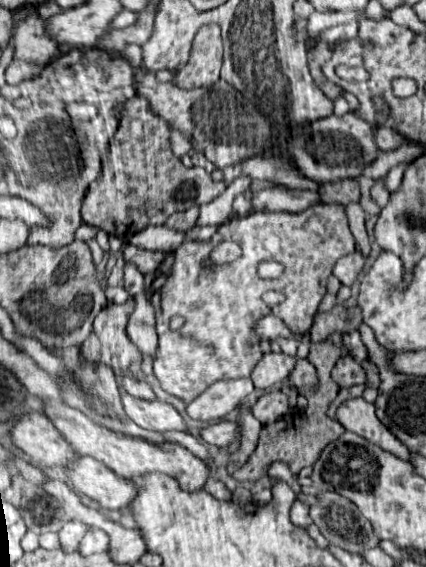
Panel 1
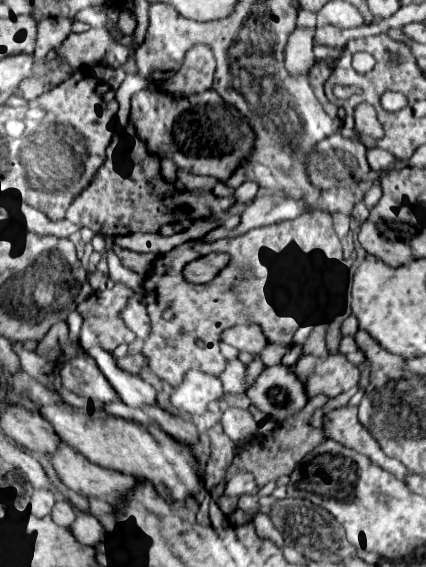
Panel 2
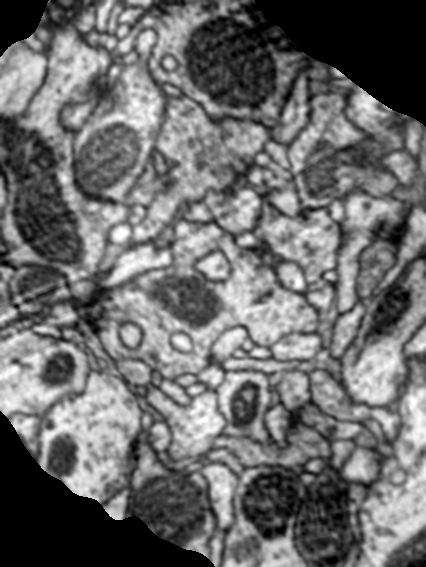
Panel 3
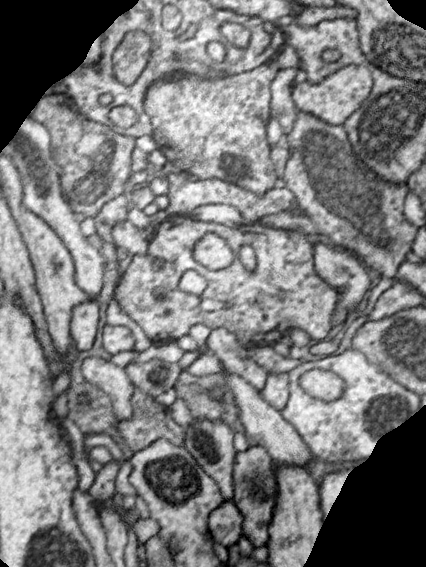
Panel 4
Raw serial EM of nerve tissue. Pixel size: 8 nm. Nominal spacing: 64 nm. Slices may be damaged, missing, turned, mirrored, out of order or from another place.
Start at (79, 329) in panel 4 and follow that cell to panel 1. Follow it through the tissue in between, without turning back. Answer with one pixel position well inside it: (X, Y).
(152, 416)

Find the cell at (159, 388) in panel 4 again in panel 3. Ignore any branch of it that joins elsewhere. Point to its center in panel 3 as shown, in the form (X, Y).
(294, 387)

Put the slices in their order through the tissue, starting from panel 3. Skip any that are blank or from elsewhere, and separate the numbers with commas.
3, 2, 1, 4

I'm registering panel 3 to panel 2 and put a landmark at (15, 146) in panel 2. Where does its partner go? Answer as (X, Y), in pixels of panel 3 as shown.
(250, 26)

